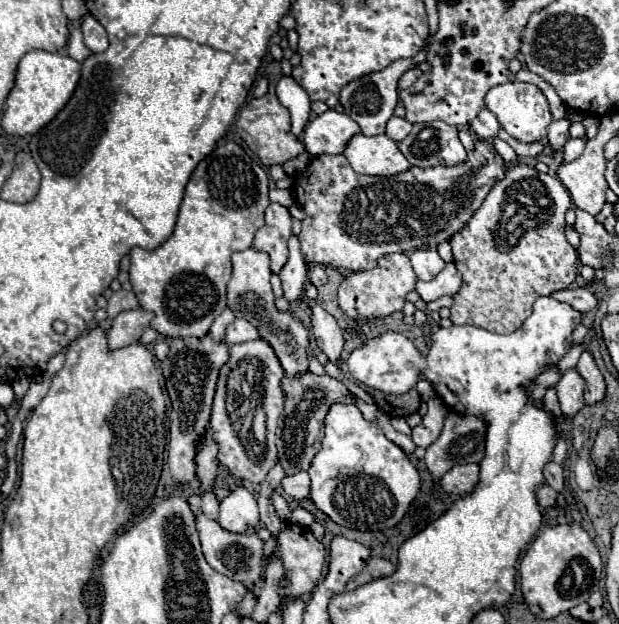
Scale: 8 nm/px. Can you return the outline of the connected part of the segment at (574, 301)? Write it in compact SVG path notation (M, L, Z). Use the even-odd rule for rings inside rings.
M564 288L564 290L556 290L554 292L556 300L568 302L572 308L580 310L580 312L590 312L596 310L596 298L588 288Z

